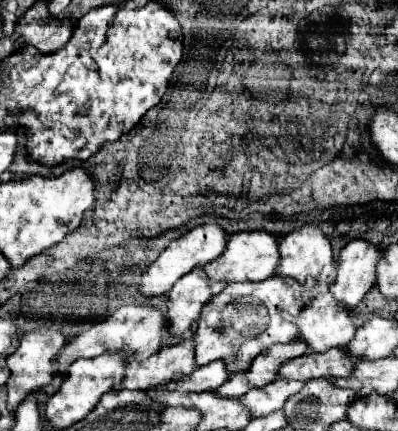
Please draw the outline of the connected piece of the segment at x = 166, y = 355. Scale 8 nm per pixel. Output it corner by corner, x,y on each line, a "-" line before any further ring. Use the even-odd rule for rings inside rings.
192,339
182,341
180,345
160,349
152,357
144,361
134,361
132,357
126,359
126,371
122,383
114,391
134,389
146,391
152,387
160,387
172,381
172,375
190,375
196,369
194,363
194,343

